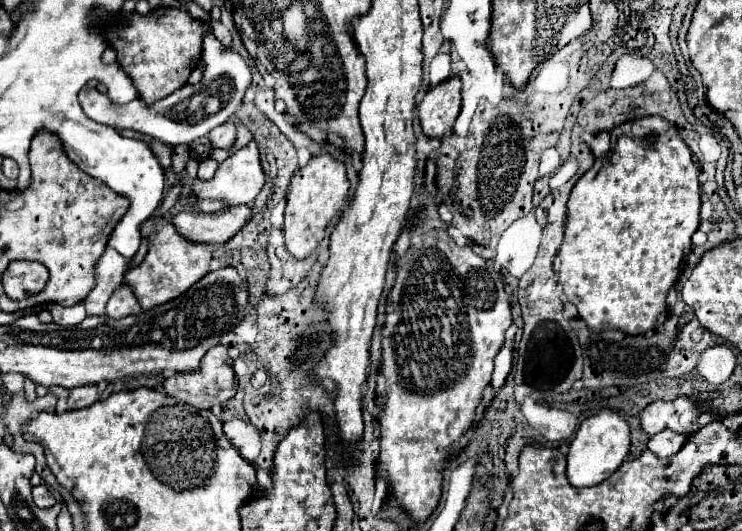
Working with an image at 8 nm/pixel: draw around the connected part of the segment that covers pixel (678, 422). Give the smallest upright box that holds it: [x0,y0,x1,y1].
[640,397,698,435]

